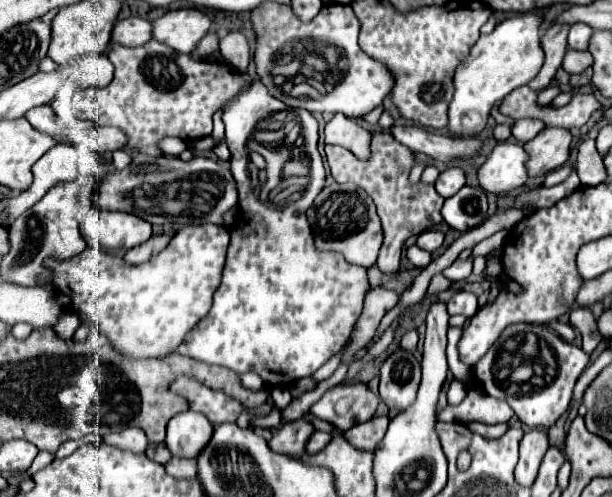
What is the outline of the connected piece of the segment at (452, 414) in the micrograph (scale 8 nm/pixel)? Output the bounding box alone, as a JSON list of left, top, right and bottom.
[437,389,513,424]

